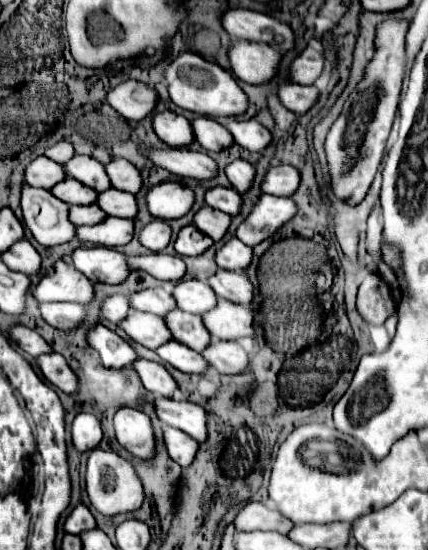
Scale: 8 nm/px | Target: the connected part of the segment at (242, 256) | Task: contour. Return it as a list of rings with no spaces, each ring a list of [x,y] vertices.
[[[231,237],[229,241],[223,243],[221,249],[215,253],[215,263],[221,269],[231,269],[231,271],[245,271],[245,267],[251,263],[251,247],[239,241],[237,237]]]

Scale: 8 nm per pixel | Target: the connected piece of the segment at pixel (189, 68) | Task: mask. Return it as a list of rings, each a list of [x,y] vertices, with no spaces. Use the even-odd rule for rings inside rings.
[[[181,53],[177,55],[163,71],[163,79],[167,83],[169,97],[175,105],[195,111],[199,115],[237,115],[247,109],[247,95],[239,89],[235,77],[229,71],[221,69],[217,63],[205,61],[197,53]],[[185,69],[185,73],[183,73]]]

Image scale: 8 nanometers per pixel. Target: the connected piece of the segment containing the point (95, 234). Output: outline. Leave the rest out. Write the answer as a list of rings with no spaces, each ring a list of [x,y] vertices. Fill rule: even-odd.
[[[105,217],[97,225],[77,227],[75,237],[83,243],[105,245],[105,247],[127,245],[133,237],[133,221],[131,219],[119,219],[119,217]]]

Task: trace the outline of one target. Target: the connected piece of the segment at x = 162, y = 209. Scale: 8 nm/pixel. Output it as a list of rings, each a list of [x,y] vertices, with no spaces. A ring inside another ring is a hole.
[[[165,181],[153,185],[147,191],[147,209],[157,219],[179,219],[193,205],[193,191],[177,181]]]

